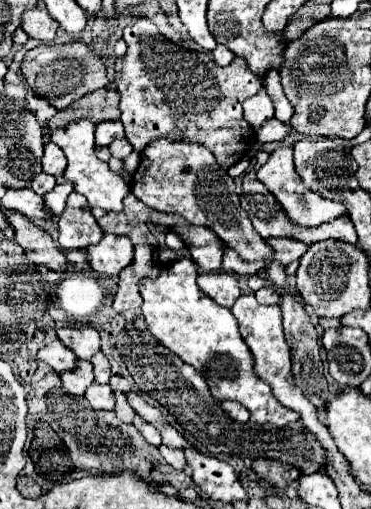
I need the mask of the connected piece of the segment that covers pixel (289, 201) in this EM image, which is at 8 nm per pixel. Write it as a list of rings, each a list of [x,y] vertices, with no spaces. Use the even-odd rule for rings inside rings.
[[[278,146],[272,154],[270,154],[270,160],[258,170],[258,180],[268,188],[270,194],[274,194],[276,202],[282,206],[284,214],[288,216],[290,222],[294,222],[296,226],[302,226],[302,228],[316,228],[324,222],[332,222],[344,214],[348,214],[346,206],[342,206],[340,202],[332,202],[332,200],[326,200],[322,198],[320,194],[308,190],[302,182],[302,178],[298,176],[298,172],[294,170],[294,162],[292,162],[292,148],[290,146]]]

